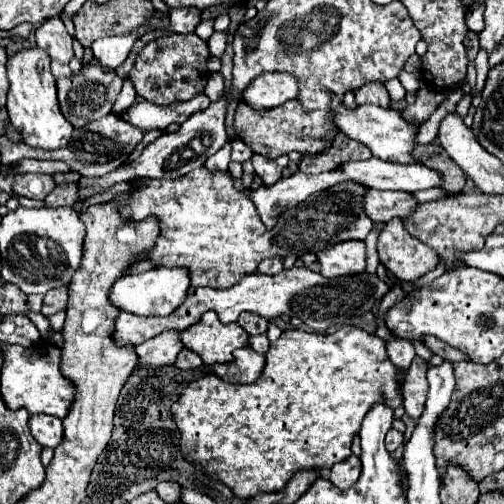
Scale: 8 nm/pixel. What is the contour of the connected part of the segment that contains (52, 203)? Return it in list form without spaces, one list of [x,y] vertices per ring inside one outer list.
[[[66,181],[54,187],[54,191],[46,197],[46,207],[62,207],[62,205],[74,205],[78,199],[78,181]]]

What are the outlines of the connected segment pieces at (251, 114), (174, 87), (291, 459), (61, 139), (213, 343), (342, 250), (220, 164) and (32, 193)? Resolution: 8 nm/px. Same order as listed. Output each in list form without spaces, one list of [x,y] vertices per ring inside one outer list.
[[[298,99],[286,101],[280,107],[274,107],[270,111],[256,111],[248,107],[246,103],[240,103],[236,109],[234,129],[240,131],[242,141],[260,155],[266,155],[268,159],[276,159],[280,155],[288,155],[292,151],[298,151],[300,155],[318,155],[330,149],[332,141],[338,135],[338,129],[334,123],[328,123],[326,111],[306,111]]]
[[[196,33],[188,35],[168,35],[150,41],[144,49],[140,49],[128,79],[132,81],[136,95],[154,103],[154,105],[170,105],[174,101],[190,101],[194,95],[202,93],[208,83],[206,59],[210,51],[206,41],[202,41]]]
[[[344,325],[340,327],[334,335],[324,335],[324,333],[306,333],[306,331],[298,331],[298,329],[290,329],[290,331],[284,331],[280,335],[278,341],[270,343],[270,349],[266,353],[266,367],[262,371],[262,375],[250,383],[250,385],[230,385],[230,383],[224,383],[218,375],[206,375],[206,377],[200,377],[196,381],[192,381],[186,391],[182,391],[182,397],[178,397],[176,403],[172,403],[172,419],[180,431],[180,447],[182,447],[182,455],[194,465],[198,465],[198,469],[208,477],[208,479],[214,479],[214,481],[220,481],[224,483],[236,497],[240,499],[250,499],[254,497],[256,493],[264,491],[264,493],[270,493],[270,491],[282,491],[284,485],[290,481],[292,473],[296,471],[302,471],[302,469],[330,469],[334,463],[340,463],[344,459],[350,457],[350,445],[352,445],[352,437],[360,431],[360,425],[362,425],[362,419],[366,415],[366,411],[374,405],[374,403],[386,403],[390,405],[392,409],[396,409],[400,403],[402,403],[402,393],[400,393],[400,385],[396,383],[396,367],[390,363],[388,355],[386,355],[386,343],[372,335],[372,333],[366,333],[358,327],[350,327],[350,325]]]
[[[30,47],[8,57],[6,73],[10,81],[6,111],[10,123],[22,131],[22,139],[30,147],[40,149],[60,149],[66,147],[72,137],[72,125],[64,119],[56,99],[56,79],[50,73],[50,55],[40,47]]]
[[[214,311],[202,315],[202,319],[180,333],[182,345],[202,357],[204,365],[230,363],[232,351],[248,345],[248,333],[238,325],[224,325]]]
[[[346,241],[338,245],[330,245],[318,255],[320,275],[326,279],[346,277],[354,273],[362,273],[366,267],[366,245],[364,241]]]
[[[226,143],[220,151],[216,151],[214,155],[208,157],[210,161],[210,171],[226,171],[228,163],[230,163],[230,143]]]
[[[24,173],[24,175],[14,175],[14,183],[12,183],[12,191],[18,197],[28,197],[28,199],[44,199],[52,187],[54,187],[54,179],[50,175],[42,175],[42,173]]]

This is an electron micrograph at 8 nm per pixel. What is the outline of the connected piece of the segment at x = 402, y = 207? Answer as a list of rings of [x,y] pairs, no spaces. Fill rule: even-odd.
[[[366,191],[362,199],[362,209],[374,223],[386,223],[394,217],[404,219],[416,209],[416,205],[416,199],[406,191]]]

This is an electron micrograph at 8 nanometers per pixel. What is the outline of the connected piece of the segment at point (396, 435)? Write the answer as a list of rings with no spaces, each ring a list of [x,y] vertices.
[[[394,427],[386,433],[386,449],[392,453],[392,451],[396,451],[400,445],[402,445],[402,441],[404,441],[404,435],[400,433],[400,431],[396,431]]]

